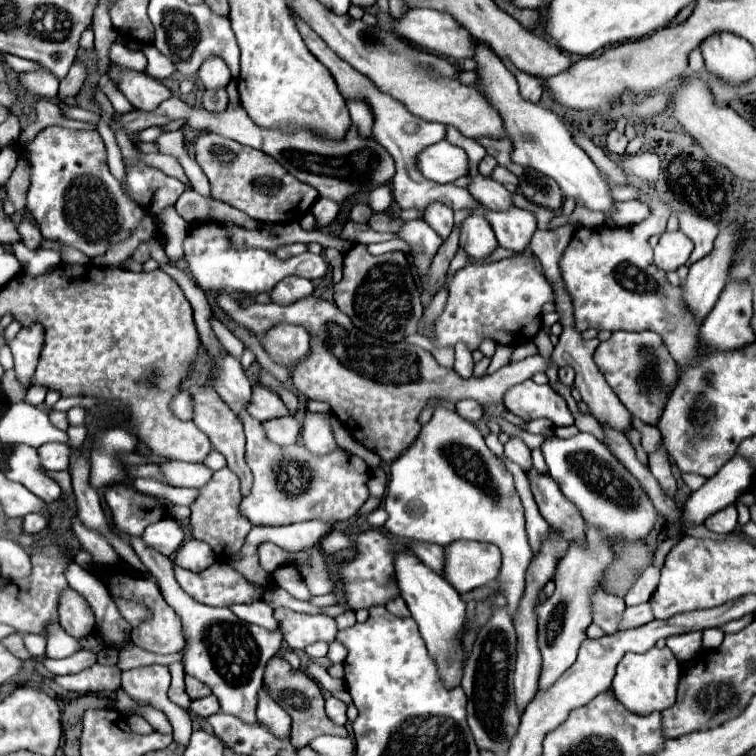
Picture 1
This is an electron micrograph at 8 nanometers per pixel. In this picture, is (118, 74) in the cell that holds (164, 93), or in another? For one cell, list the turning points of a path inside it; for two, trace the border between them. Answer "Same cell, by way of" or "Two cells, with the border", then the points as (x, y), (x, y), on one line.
Same cell, by way of (126, 83)

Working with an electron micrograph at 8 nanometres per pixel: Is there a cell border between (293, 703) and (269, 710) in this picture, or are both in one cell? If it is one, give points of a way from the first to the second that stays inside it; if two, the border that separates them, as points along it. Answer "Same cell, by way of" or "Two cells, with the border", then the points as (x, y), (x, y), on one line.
Two cells, with the border (263, 689), (265, 689), (265, 693), (268, 693), (274, 702), (277, 702), (289, 714), (291, 718), (291, 734), (289, 739)

